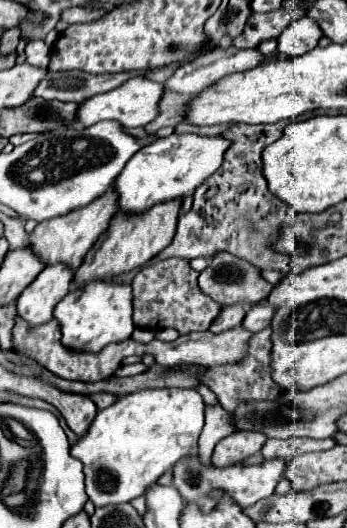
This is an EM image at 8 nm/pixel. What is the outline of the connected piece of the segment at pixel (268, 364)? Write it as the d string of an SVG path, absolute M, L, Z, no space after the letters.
M266 327L264 331L256 333L256 339L252 339L252 355L244 359L244 363L236 363L232 367L212 367L204 373L204 383L216 393L220 405L226 411L234 411L238 403L248 401L276 401L280 399L280 385L272 379L272 327Z

